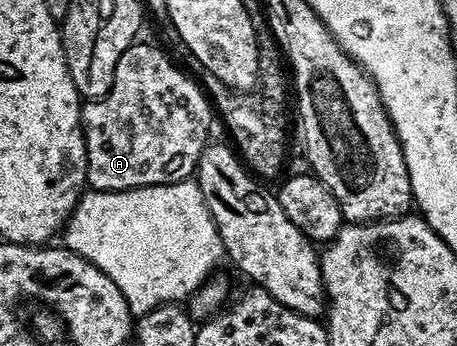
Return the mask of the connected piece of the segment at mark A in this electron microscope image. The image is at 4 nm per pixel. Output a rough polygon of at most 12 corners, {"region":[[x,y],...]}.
{"region":[[152,43],[80,121],[93,191],[195,176],[203,89]]}

